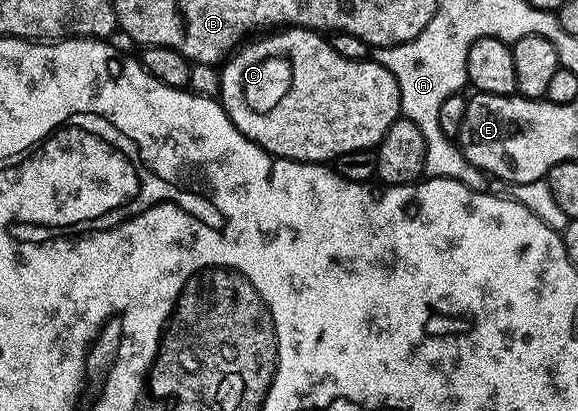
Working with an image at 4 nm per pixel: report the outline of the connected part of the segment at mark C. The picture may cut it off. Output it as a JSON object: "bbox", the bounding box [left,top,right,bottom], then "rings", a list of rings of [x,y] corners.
{"bbox":[218,28,401,164],"rings":[[[283,28],[259,37],[263,36],[256,42],[244,41],[222,63],[219,75],[218,101],[231,123],[250,142],[256,142],[274,157],[316,164],[330,163],[345,152],[378,147],[385,132],[401,116],[397,80],[380,62],[354,62],[337,56],[322,33],[306,28]]]}

